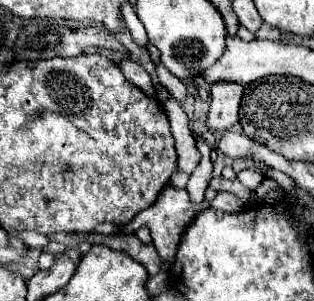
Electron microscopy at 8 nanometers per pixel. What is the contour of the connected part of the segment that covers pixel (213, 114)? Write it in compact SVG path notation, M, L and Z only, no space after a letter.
M214 83L212 85L212 101L208 113L208 125L212 131L226 131L234 123L238 123L238 107L242 99L244 87L240 83Z

